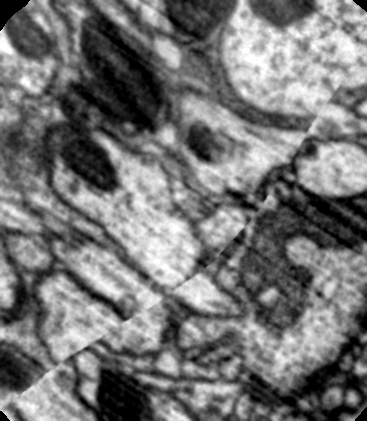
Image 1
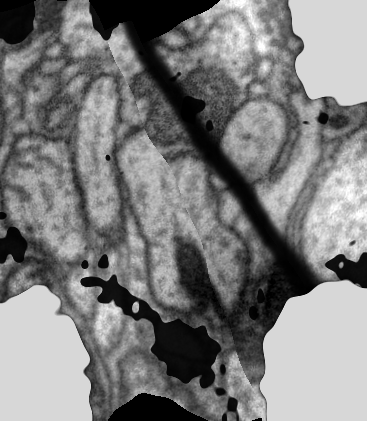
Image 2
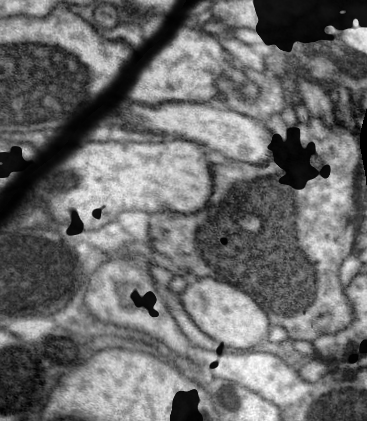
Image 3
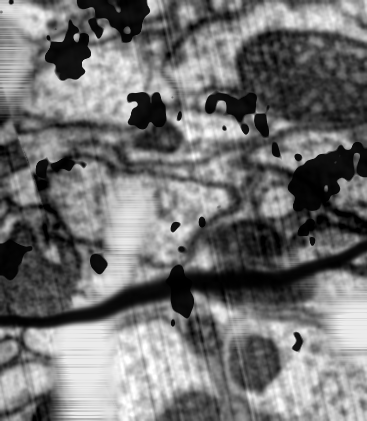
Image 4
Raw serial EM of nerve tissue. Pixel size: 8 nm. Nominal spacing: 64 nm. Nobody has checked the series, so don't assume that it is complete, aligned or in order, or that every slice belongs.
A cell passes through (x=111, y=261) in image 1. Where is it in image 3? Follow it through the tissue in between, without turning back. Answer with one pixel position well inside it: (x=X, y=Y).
(x=239, y=137)

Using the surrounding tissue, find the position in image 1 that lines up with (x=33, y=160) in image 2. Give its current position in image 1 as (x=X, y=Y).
(x=150, y=334)

